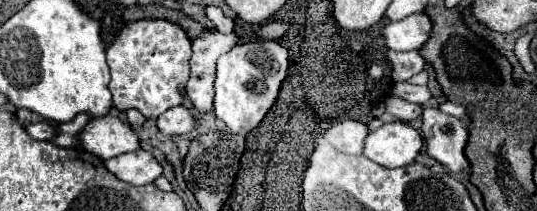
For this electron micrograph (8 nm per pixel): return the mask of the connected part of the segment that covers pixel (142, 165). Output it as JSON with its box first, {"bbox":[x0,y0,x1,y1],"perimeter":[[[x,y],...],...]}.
{"bbox":[105,149,163,185],"perimeter":[[[143,149],[107,159],[105,167],[129,185],[147,185],[163,175],[163,167],[157,163],[157,159]]]}

